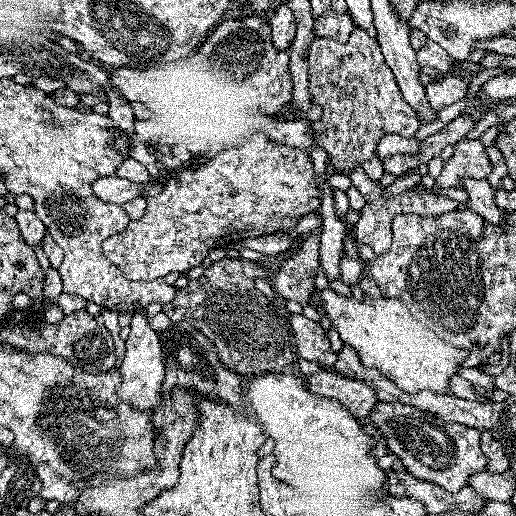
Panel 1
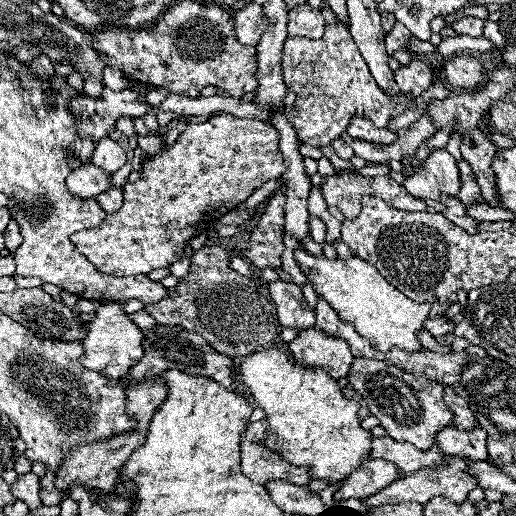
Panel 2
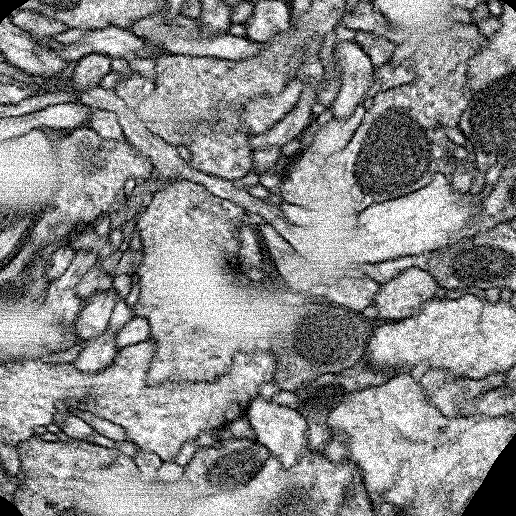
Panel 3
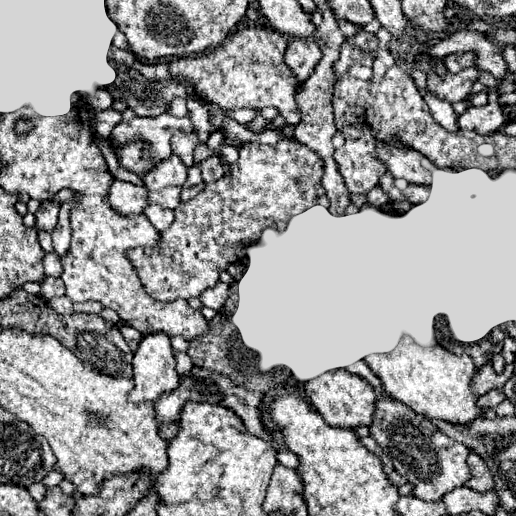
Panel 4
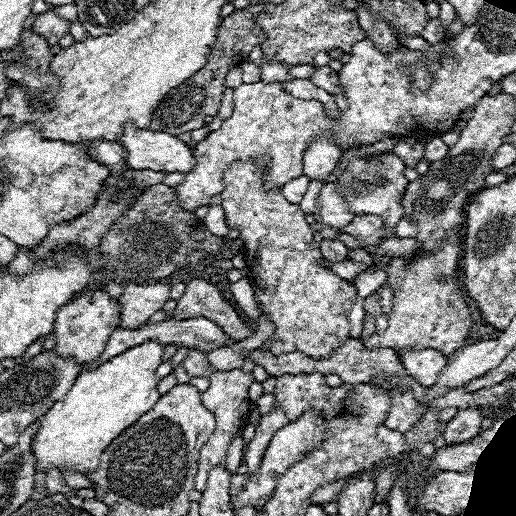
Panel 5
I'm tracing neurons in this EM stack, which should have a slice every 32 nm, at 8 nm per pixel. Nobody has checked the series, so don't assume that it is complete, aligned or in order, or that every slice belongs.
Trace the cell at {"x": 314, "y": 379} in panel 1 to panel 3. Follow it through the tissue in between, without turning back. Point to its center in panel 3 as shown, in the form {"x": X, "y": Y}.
{"x": 405, "y": 296}

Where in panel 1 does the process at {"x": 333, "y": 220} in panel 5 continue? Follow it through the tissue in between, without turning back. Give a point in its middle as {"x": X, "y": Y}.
{"x": 135, "y": 171}

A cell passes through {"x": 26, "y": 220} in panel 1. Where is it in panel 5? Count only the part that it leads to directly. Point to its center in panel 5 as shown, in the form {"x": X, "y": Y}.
{"x": 325, "y": 77}

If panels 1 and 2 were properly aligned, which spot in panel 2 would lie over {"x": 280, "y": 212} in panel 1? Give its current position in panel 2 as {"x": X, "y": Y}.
{"x": 246, "y": 181}

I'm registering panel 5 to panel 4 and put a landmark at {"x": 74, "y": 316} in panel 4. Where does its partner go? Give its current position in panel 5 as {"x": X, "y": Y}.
{"x": 221, "y": 88}

